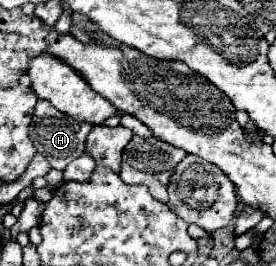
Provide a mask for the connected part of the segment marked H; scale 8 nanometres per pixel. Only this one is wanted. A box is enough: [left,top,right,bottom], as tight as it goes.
[28,99,92,169]

